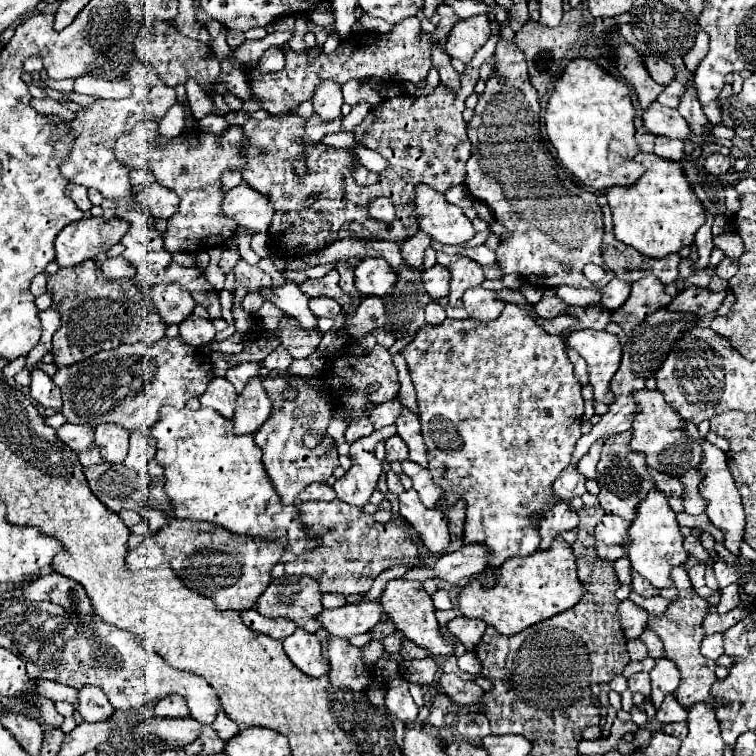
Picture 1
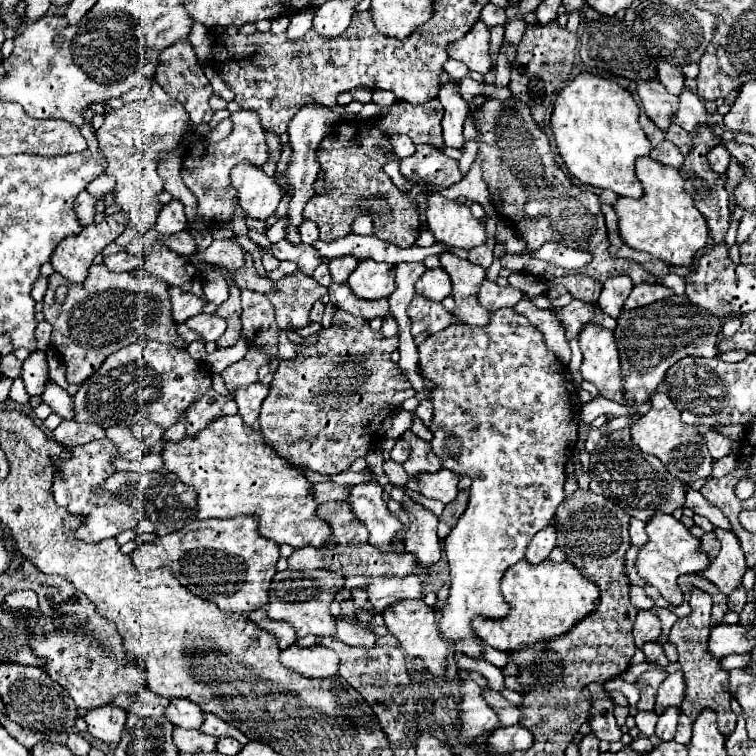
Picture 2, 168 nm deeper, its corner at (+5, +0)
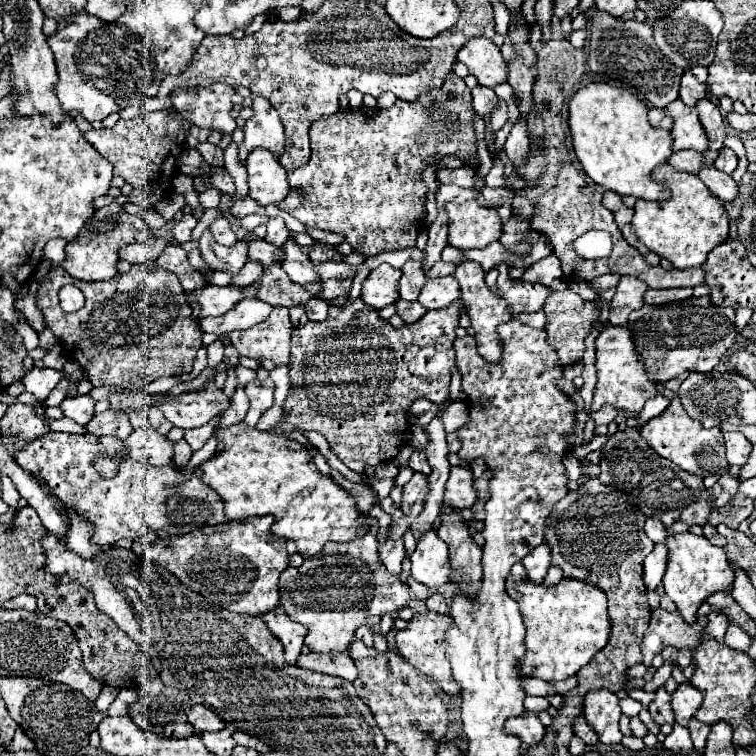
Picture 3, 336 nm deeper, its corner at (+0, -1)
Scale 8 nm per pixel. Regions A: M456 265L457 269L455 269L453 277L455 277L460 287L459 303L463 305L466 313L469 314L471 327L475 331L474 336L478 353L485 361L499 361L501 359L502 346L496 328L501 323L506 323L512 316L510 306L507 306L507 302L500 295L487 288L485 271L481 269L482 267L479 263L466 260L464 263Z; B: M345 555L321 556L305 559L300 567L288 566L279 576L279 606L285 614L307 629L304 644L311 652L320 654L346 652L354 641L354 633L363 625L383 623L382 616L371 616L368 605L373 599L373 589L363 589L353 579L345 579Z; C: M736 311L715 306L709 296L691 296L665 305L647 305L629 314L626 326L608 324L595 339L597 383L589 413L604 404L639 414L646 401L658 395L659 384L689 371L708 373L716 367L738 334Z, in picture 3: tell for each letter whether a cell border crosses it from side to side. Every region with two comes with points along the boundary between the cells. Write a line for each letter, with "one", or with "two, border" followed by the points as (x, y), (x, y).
A: one
B: one
C: two, border (626, 326), (644, 372), (656, 386)

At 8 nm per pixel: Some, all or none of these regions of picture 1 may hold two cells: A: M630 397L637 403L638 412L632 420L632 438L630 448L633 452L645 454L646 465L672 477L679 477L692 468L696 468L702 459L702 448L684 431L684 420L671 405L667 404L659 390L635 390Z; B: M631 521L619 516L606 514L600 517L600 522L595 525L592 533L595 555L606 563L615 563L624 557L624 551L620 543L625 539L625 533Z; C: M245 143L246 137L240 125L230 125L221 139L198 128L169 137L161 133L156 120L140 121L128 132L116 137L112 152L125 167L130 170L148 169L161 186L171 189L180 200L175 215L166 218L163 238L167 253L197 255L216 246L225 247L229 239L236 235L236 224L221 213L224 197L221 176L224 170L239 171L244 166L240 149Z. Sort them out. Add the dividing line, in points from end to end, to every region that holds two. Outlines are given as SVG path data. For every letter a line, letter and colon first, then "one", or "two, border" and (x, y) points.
A: one
B: one
C: one

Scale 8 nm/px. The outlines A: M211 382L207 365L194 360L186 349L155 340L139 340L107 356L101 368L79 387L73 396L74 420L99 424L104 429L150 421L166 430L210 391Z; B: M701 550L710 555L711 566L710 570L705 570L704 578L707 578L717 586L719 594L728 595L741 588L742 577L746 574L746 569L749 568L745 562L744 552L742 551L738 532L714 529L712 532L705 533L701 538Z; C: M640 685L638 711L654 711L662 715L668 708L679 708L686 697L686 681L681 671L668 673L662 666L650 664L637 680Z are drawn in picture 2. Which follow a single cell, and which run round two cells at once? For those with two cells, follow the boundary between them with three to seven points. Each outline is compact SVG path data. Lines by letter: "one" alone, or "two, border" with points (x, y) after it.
A: one
B: two, border (713, 530), (720, 543), (713, 561)
C: two, border (669, 673), (657, 689), (654, 710)

